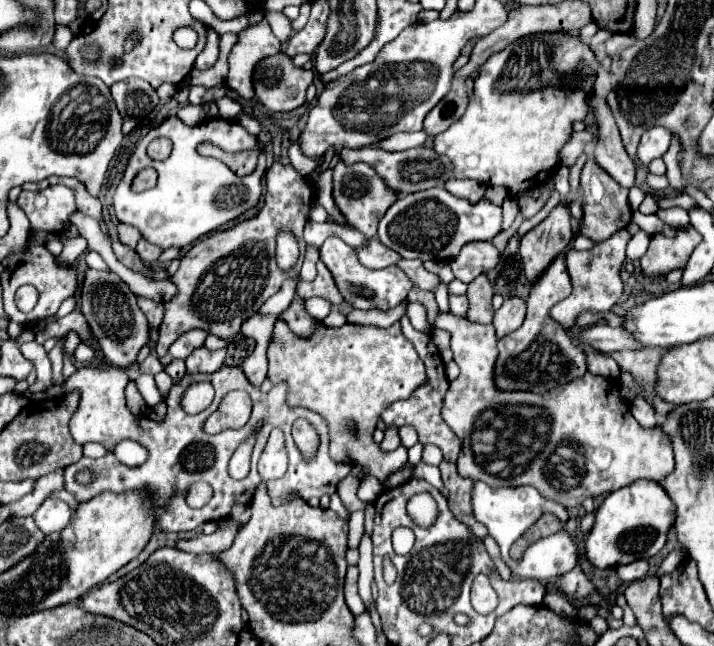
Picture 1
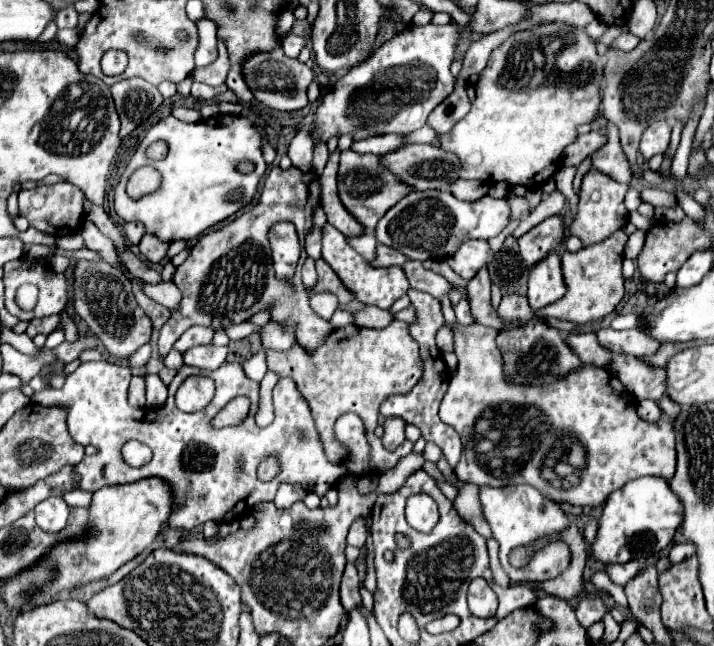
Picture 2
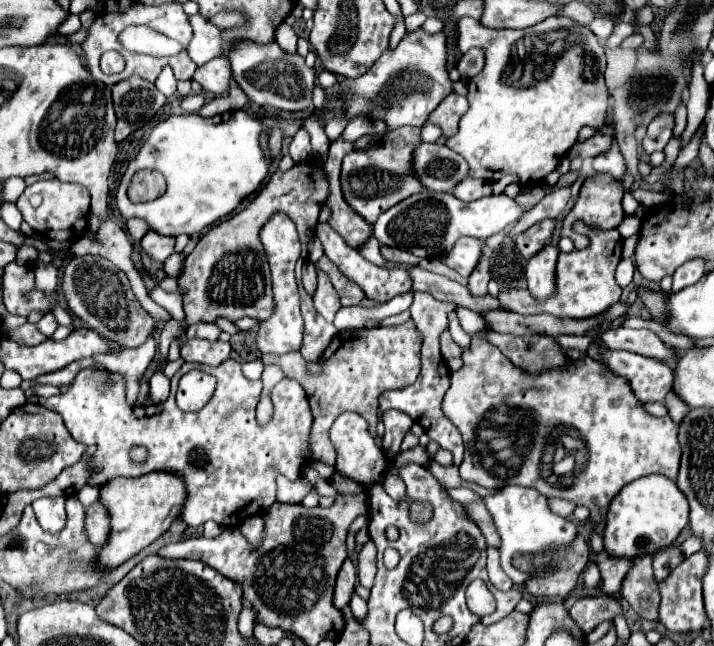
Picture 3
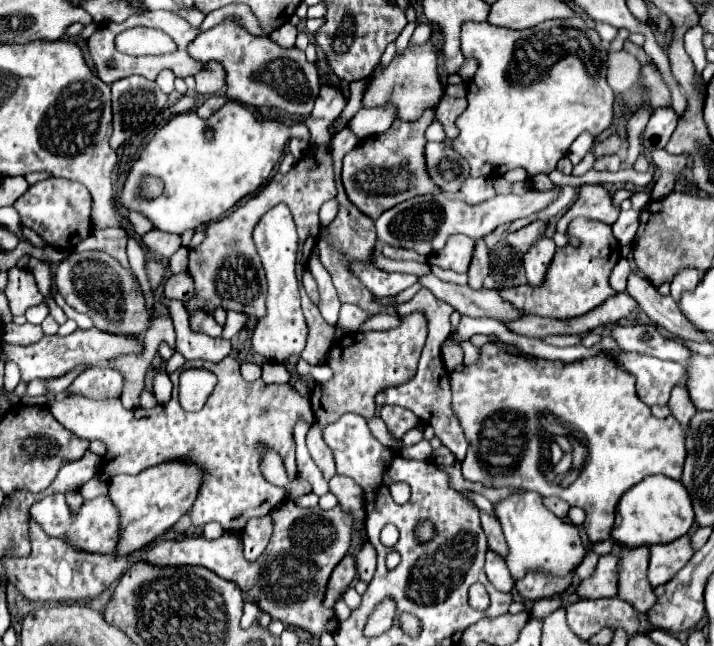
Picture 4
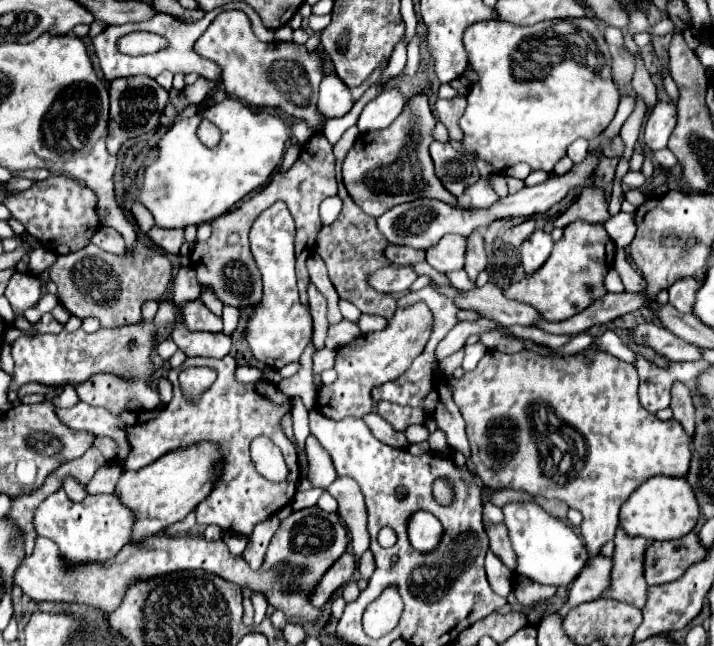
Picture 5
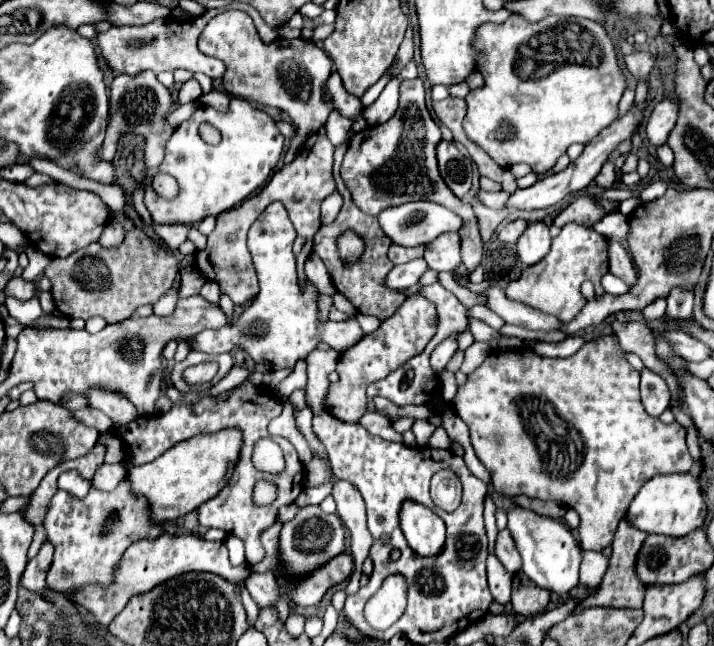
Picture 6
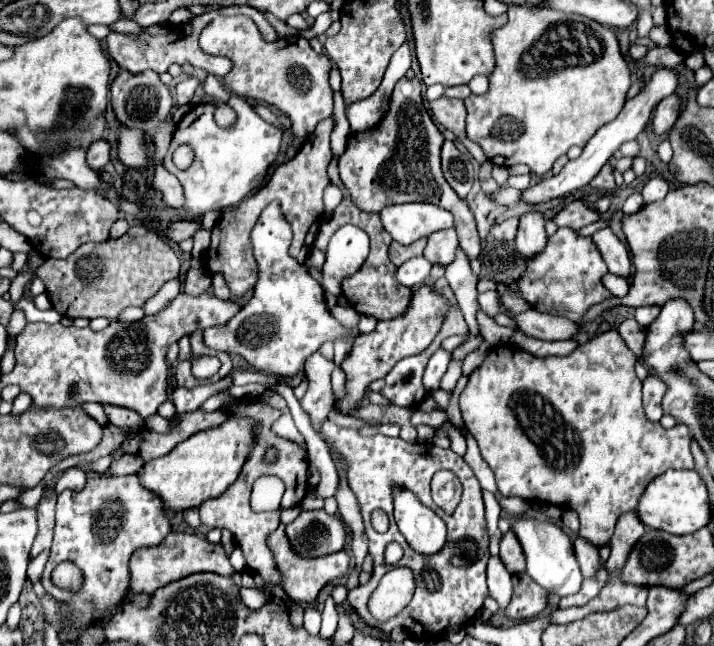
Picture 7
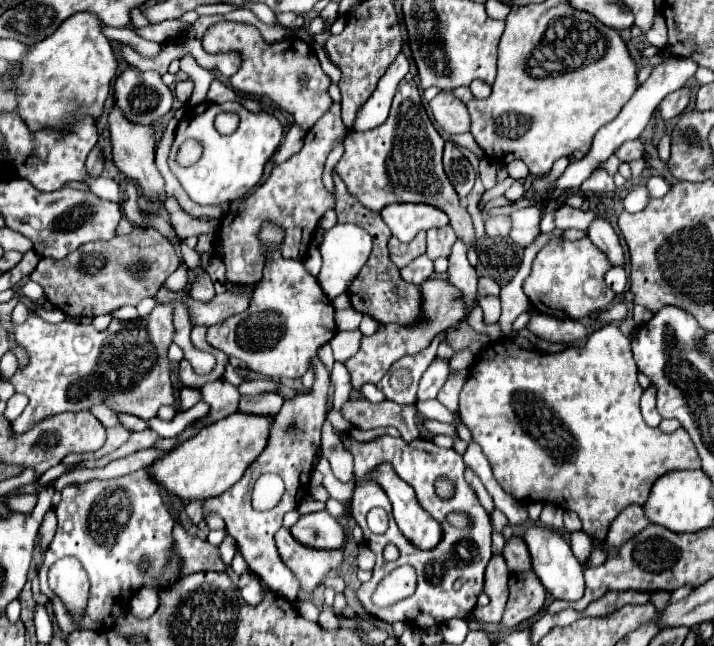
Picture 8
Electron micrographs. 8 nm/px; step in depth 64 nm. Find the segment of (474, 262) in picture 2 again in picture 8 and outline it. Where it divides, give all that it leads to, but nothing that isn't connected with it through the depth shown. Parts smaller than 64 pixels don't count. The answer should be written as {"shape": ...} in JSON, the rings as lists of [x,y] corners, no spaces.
{"shape":[[[452,226],[428,230],[428,250],[426,250],[428,258],[430,260],[436,260],[438,256],[448,258],[454,242],[456,242],[456,234],[454,234]]]}

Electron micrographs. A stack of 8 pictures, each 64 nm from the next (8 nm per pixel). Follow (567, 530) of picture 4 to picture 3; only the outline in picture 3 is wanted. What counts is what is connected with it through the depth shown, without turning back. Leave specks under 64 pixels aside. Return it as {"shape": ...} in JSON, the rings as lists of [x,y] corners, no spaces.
{"shape":[[[506,486],[500,488],[488,496],[484,496],[484,504],[494,520],[494,526],[500,534],[500,564],[502,570],[512,578],[514,584],[524,584],[532,576],[532,572],[520,572],[516,570],[510,560],[514,552],[538,552],[544,548],[554,548],[560,544],[570,544],[576,536],[576,526],[572,520],[562,518],[554,514],[548,506],[548,498],[534,490],[534,488],[524,488],[524,486]]]}

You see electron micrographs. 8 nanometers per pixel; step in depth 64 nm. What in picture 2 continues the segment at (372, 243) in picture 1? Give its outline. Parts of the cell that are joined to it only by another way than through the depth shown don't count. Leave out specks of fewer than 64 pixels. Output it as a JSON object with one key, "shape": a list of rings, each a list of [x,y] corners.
{"shape":[[[378,244],[378,246],[376,246],[376,260],[372,260],[370,266],[376,266],[376,268],[394,266],[394,264],[402,266],[406,260],[408,260],[408,258],[404,258],[404,254],[396,252],[394,248],[388,248],[388,246],[384,246],[384,244]]]}

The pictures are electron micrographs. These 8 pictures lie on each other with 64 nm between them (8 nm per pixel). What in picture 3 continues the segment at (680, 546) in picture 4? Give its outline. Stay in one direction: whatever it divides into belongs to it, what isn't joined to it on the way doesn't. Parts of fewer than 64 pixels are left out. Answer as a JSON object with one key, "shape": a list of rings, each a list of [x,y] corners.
{"shape":[[[676,544],[672,548],[664,548],[664,550],[656,552],[656,556],[654,556],[656,582],[664,580],[672,572],[672,568],[676,568],[676,564],[680,564],[682,560],[684,560],[684,554],[680,552],[680,548]]]}

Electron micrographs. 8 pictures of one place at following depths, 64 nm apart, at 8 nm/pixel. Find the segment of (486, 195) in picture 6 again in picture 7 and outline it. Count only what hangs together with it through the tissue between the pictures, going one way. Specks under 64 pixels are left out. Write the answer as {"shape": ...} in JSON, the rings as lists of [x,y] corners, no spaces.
{"shape":[[[508,188],[508,190],[500,190],[496,192],[494,196],[490,196],[492,202],[496,204],[504,204],[504,206],[512,206],[518,202],[518,196],[520,196],[520,190],[514,190],[514,188]]]}

